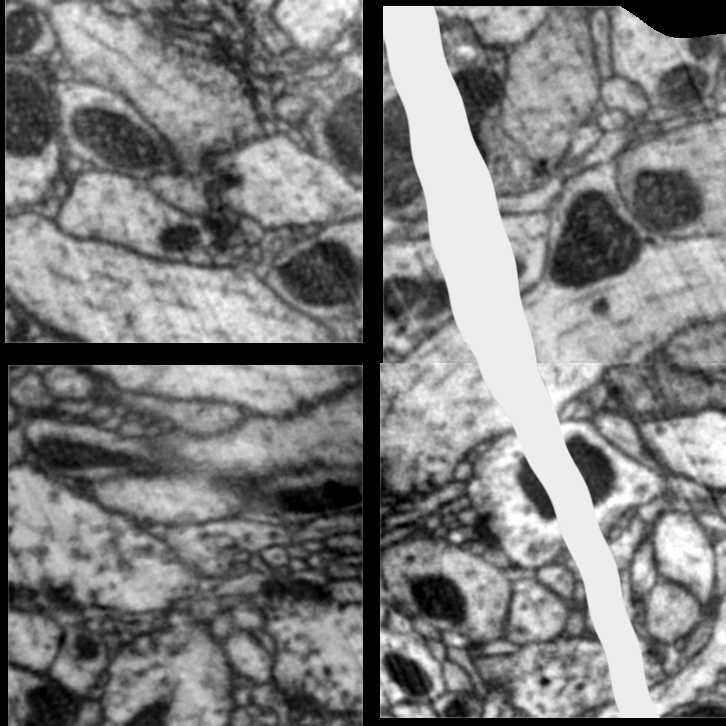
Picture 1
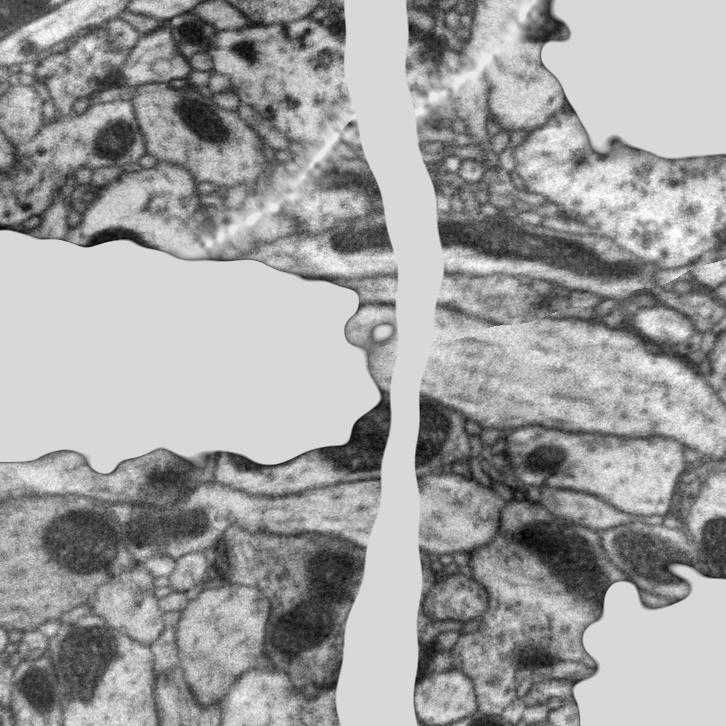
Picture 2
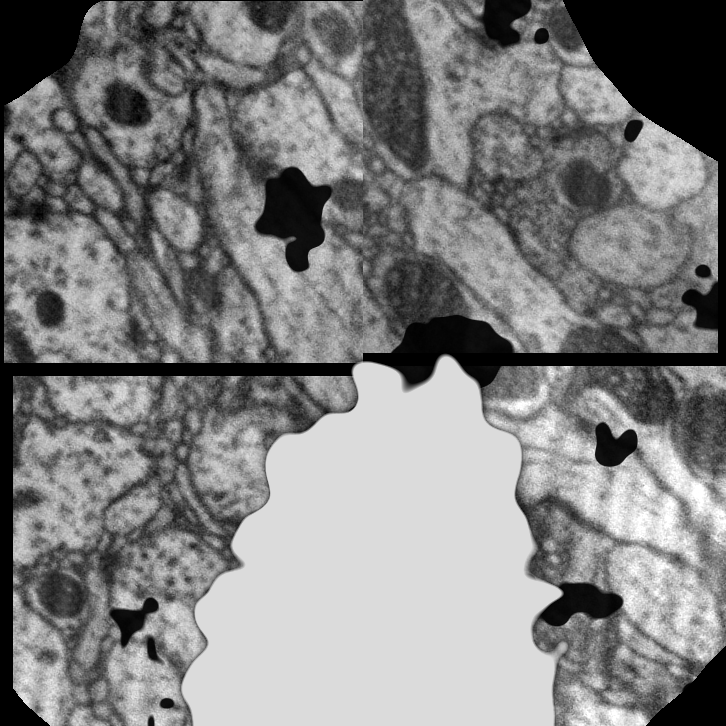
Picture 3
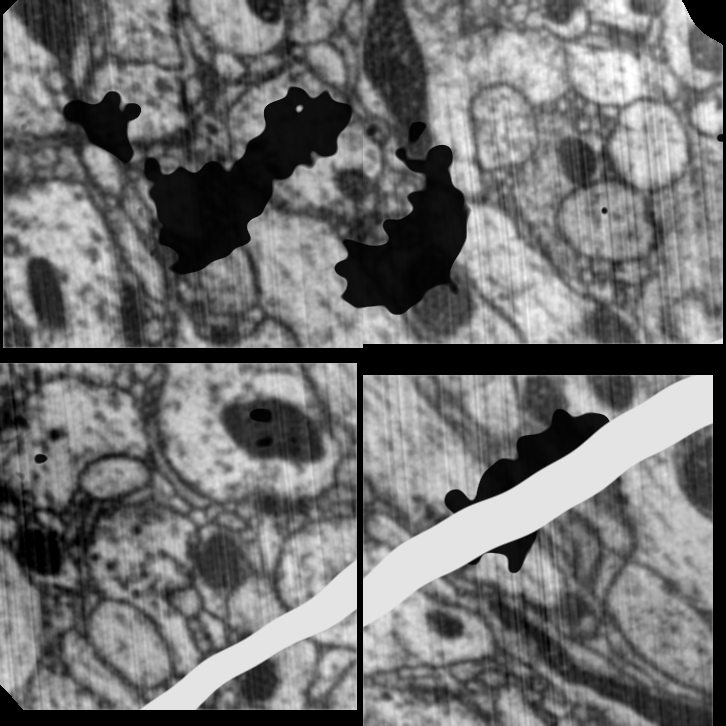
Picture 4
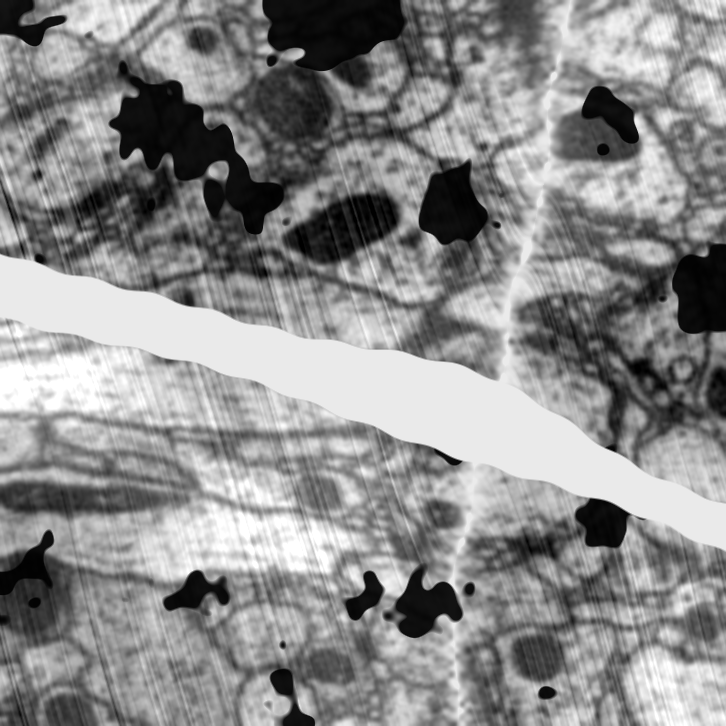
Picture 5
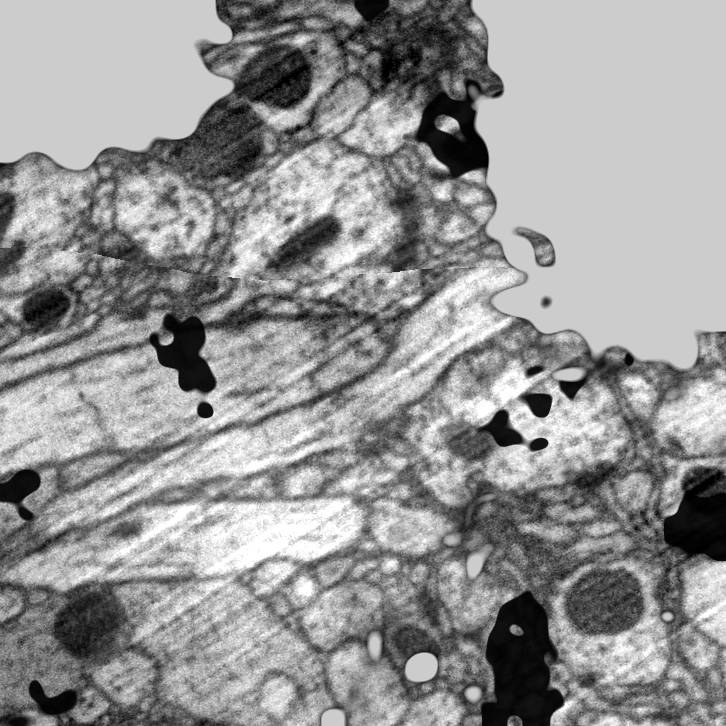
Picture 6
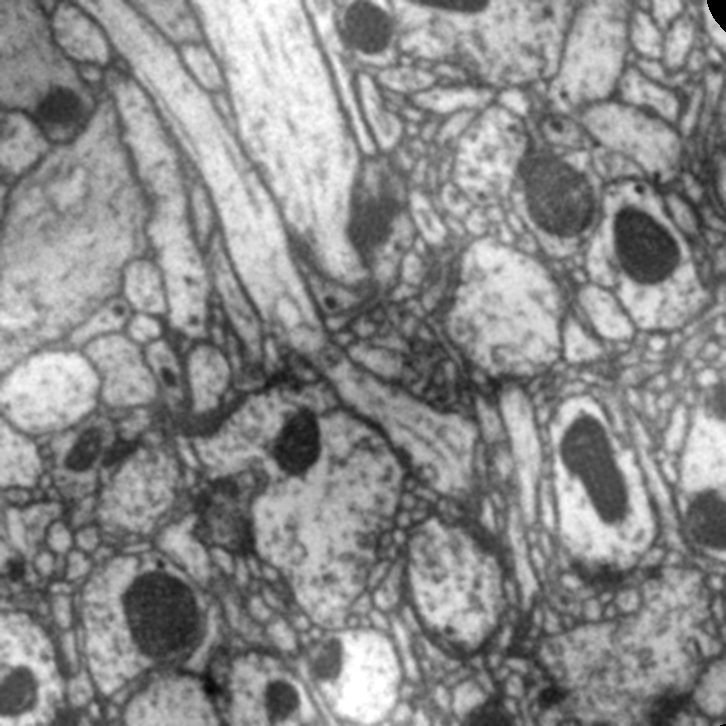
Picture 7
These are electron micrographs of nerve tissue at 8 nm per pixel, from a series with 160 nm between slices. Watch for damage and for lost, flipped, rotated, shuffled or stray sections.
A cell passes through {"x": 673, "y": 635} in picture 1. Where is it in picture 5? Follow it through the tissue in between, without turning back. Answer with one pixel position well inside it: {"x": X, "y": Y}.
{"x": 57, "y": 58}

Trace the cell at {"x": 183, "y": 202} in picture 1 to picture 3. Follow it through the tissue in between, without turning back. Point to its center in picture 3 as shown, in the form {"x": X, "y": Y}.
{"x": 338, "y": 93}

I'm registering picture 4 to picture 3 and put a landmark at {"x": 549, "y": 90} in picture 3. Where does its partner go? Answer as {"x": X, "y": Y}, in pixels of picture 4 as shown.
{"x": 546, "y": 68}

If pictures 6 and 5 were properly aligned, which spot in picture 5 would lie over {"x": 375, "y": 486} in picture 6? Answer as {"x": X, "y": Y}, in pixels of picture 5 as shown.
{"x": 325, "y": 518}

